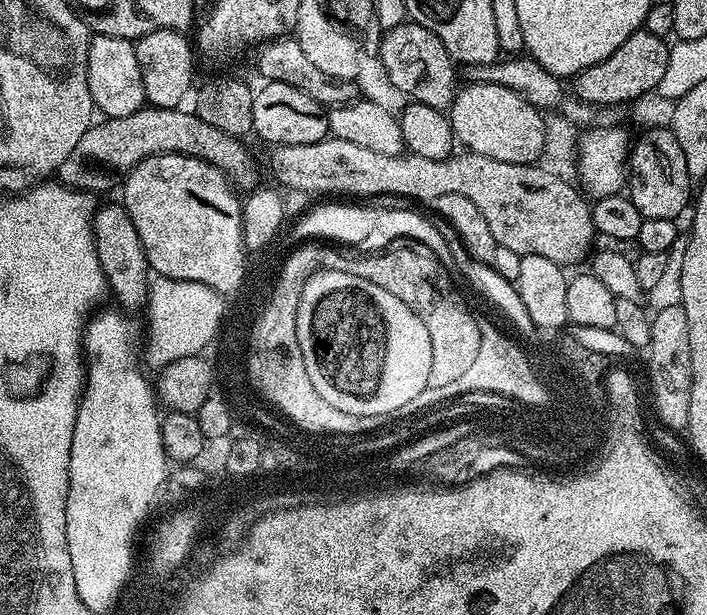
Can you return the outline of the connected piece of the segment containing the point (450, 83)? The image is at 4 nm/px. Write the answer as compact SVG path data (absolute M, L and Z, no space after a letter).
M403 23L394 25L389 32L387 29L380 41L379 58L386 66L390 81L415 103L441 110L451 109L452 100L458 91L457 65L452 56L430 30L426 30L421 24Z

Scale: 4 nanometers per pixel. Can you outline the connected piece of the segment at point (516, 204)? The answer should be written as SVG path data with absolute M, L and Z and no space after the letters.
M325 138L318 142L290 146L278 144L267 149L268 168L277 180L277 185L285 184L296 192L313 192L318 198L324 198L329 192L332 198L354 198L363 196L369 198L376 195L398 195L407 197L412 202L424 200L430 202L434 198L442 198L442 194L461 192L478 206L482 218L486 218L490 230L494 233L497 245L506 250L514 250L520 257L526 255L541 255L550 262L561 266L569 266L580 259L584 250L594 244L594 229L592 226L592 210L589 201L584 201L576 193L573 183L563 181L562 178L546 174L536 164L515 164L514 162L498 162L494 158L486 158L486 154L461 151L435 160L422 158L411 154L391 156L390 154L375 153L366 150L354 142L342 141L335 138Z

